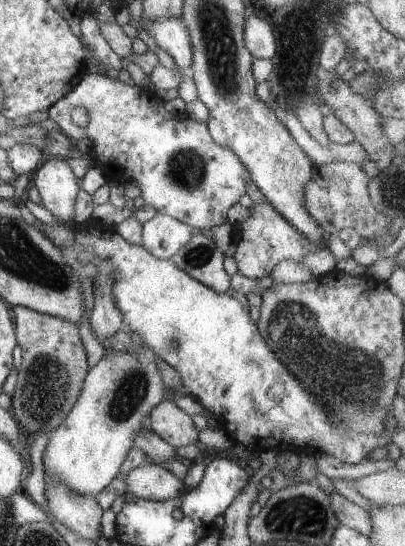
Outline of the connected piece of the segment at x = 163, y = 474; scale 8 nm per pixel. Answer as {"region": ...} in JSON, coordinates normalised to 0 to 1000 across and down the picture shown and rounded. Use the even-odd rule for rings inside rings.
{"region":[[[363,846],[316,866],[299,864],[311,879],[314,910],[370,918],[415,918],[459,897],[452,881],[388,848]]]}

